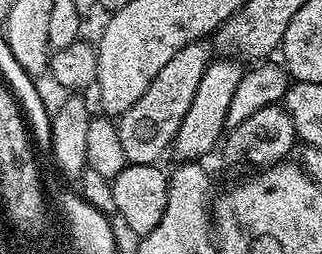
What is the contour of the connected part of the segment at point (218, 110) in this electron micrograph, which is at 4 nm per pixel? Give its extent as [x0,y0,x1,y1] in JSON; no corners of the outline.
[173,59,244,162]

